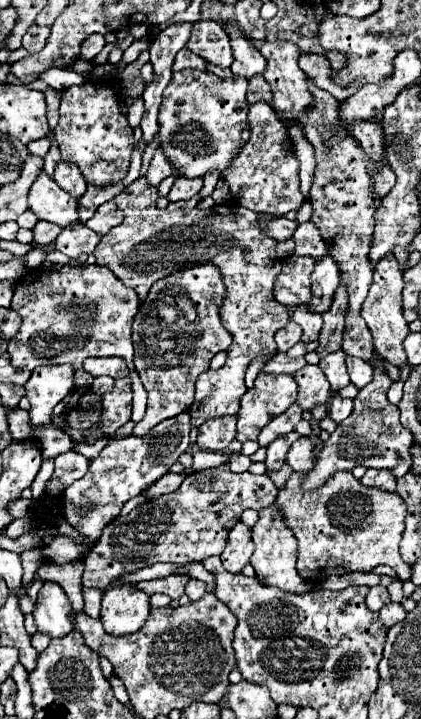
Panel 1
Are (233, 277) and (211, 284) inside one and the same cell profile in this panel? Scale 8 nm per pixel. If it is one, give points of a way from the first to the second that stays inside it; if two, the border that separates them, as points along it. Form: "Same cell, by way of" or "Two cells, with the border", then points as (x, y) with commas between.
Two cells, with the border (174, 273), (183, 270), (183, 268), (207, 264), (215, 265), (219, 269), (225, 285), (225, 295), (220, 307), (222, 323)

